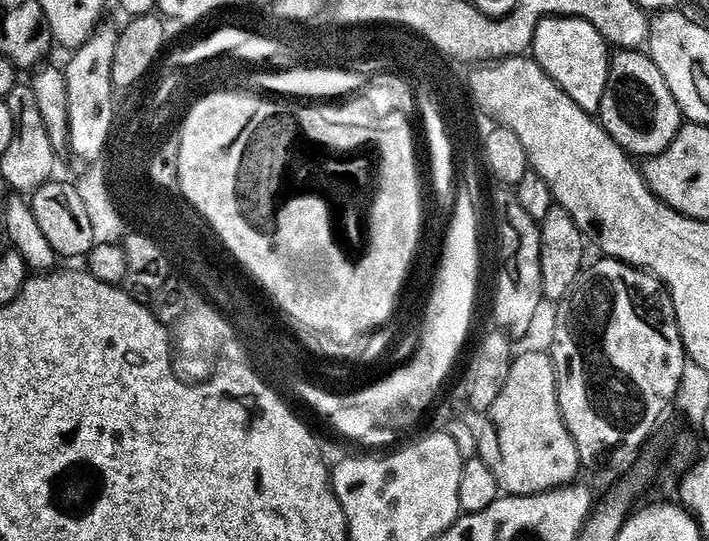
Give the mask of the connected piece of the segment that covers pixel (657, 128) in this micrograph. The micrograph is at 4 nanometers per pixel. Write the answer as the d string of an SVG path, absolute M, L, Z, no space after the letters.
M624 50L619 53L620 57L615 57L614 72L620 76L625 76L628 80L633 80L640 88L645 88L652 95L652 104L612 104L601 107L598 113L599 123L602 125L605 132L611 136L612 141L619 148L623 148L628 153L629 157L647 158L649 156L657 156L662 154L672 144L672 139L675 138L678 129L682 124L680 108L676 104L674 94L670 94L670 86L666 86L666 78L662 78L662 70L658 70L658 66L652 61L651 56L640 50Z

